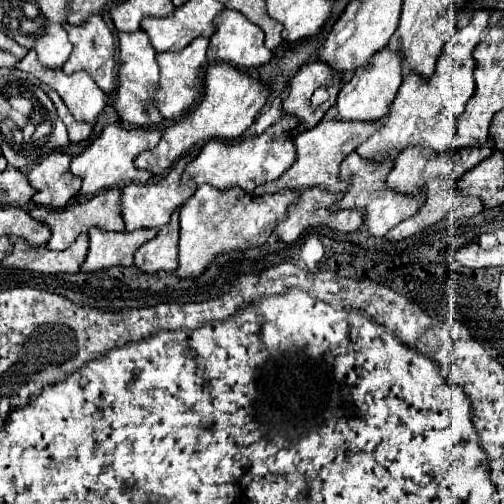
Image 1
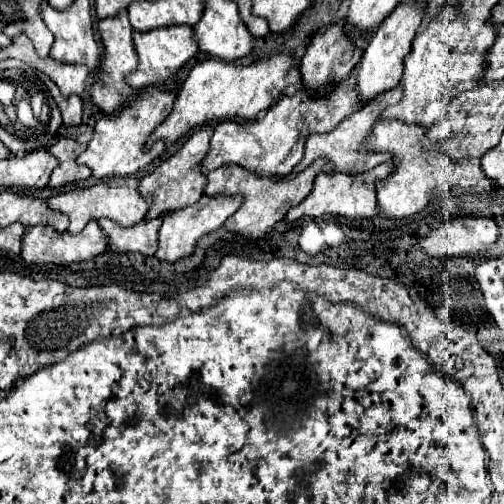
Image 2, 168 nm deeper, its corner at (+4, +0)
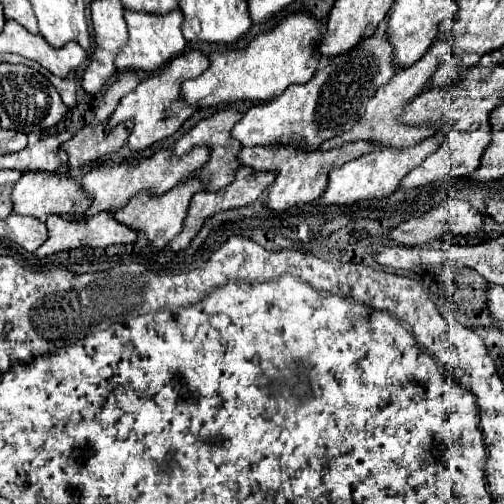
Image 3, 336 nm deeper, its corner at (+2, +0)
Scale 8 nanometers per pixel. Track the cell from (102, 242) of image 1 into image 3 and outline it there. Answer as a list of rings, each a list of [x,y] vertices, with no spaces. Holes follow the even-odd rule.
[[[195,179],[183,181],[177,187],[173,187],[171,191],[163,193],[163,195],[151,195],[151,193],[139,193],[135,195],[135,199],[129,201],[127,207],[121,207],[119,211],[115,211],[115,219],[145,233],[147,239],[151,241],[153,247],[163,249],[175,235],[179,235],[181,231],[181,221],[187,215],[187,207],[189,207],[189,199],[197,193],[203,191],[203,187],[199,187],[199,183],[195,183]]]

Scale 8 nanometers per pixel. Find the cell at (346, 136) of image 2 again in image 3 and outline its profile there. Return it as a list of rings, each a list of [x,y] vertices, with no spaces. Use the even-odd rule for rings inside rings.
[[[435,41],[429,47],[429,51],[417,63],[413,63],[411,67],[407,67],[407,71],[399,71],[389,83],[385,83],[383,87],[379,87],[379,91],[375,93],[375,97],[367,103],[365,115],[357,121],[357,125],[351,131],[325,141],[321,145],[321,149],[333,149],[333,147],[339,147],[343,143],[351,143],[351,141],[359,141],[359,139],[363,139],[363,141],[377,141],[379,147],[397,147],[397,149],[403,149],[403,147],[411,147],[413,143],[419,143],[419,141],[427,139],[429,135],[433,135],[435,133],[435,125],[431,125],[431,127],[407,127],[407,125],[399,123],[397,117],[403,113],[403,107],[407,103],[411,103],[411,99],[415,99],[419,93],[425,91],[427,83],[431,81],[431,75],[437,71],[439,63],[443,63],[441,61],[443,55],[447,55],[447,43]]]

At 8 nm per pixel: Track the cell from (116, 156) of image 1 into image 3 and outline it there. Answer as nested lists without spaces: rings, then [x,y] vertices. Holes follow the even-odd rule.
[[[187,51],[187,53],[179,55],[179,57],[175,57],[161,73],[155,73],[155,75],[143,79],[135,91],[131,91],[129,95],[125,95],[119,101],[115,113],[109,119],[107,131],[111,131],[117,123],[123,123],[127,119],[133,119],[135,121],[135,127],[133,127],[129,139],[127,139],[127,145],[129,145],[131,151],[141,151],[141,149],[151,147],[153,143],[157,143],[161,139],[167,139],[195,111],[195,107],[183,103],[183,99],[181,99],[181,83],[185,79],[199,77],[207,67],[209,67],[209,57],[203,55],[201,51]]]

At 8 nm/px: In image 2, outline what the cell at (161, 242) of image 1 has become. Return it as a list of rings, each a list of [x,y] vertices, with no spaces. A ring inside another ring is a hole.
[[[203,195],[195,205],[189,205],[185,209],[179,209],[179,211],[171,211],[165,215],[163,219],[163,225],[159,229],[159,249],[155,253],[155,257],[159,261],[169,261],[169,263],[177,263],[185,257],[189,257],[193,251],[195,251],[195,245],[197,241],[215,231],[217,227],[223,227],[223,223],[239,209],[241,205],[241,197],[207,197]]]

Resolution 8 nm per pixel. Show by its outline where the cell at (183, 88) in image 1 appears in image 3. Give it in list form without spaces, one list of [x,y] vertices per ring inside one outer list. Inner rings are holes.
[[[179,9],[169,11],[167,15],[151,15],[151,13],[131,13],[131,11],[125,11],[125,21],[127,21],[127,29],[129,29],[129,39],[127,39],[123,51],[119,51],[119,55],[115,57],[115,67],[119,71],[125,71],[125,69],[155,71],[163,63],[173,59],[175,55],[183,53],[183,49],[187,45],[187,41],[181,35],[183,15],[181,15]]]

